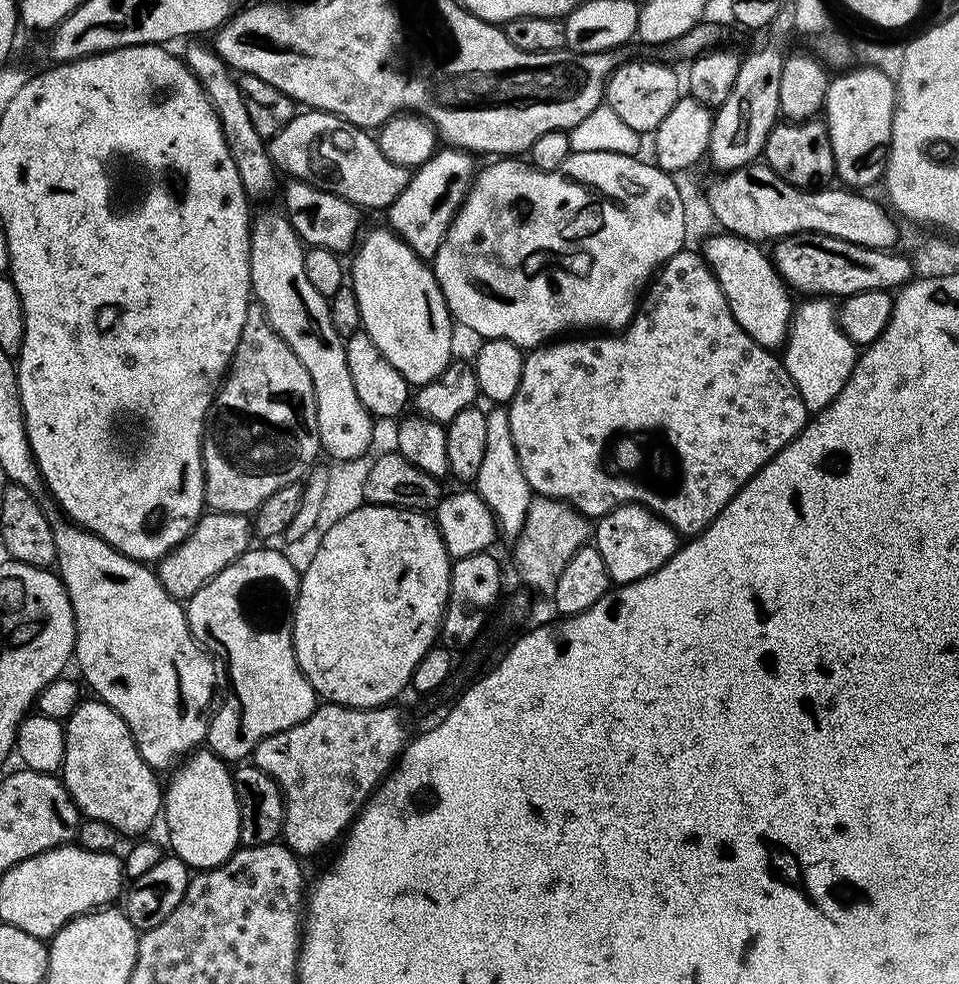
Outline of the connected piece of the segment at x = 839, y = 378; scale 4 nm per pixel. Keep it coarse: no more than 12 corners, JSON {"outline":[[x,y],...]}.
{"outline":[[831,299],[792,313],[782,359],[809,413],[852,377],[858,348]]}

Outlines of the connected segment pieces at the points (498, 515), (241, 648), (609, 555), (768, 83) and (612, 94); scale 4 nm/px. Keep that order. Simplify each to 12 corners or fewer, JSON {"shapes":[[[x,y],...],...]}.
{"shapes":[[[500,406],[486,418],[474,490],[515,541],[534,493]],[[252,546],[186,601],[224,656],[207,747],[247,761],[318,706],[298,666],[301,573]],[[641,504],[595,521],[594,547],[619,586],[676,552],[678,533]],[[774,44],[741,59],[712,119],[717,171],[761,157],[780,116],[785,59]],[[656,60],[622,62],[604,104],[639,134],[655,133],[682,95]]]}

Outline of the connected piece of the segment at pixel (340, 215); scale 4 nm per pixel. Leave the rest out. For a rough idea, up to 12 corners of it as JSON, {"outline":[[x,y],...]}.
{"outline":[[289,179],[283,215],[305,245],[351,253],[361,209]]}

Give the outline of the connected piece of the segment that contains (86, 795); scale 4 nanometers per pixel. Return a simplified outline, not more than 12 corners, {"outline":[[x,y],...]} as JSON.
{"outline":[[99,698],[63,725],[62,779],[89,820],[144,834],[162,784]]}

